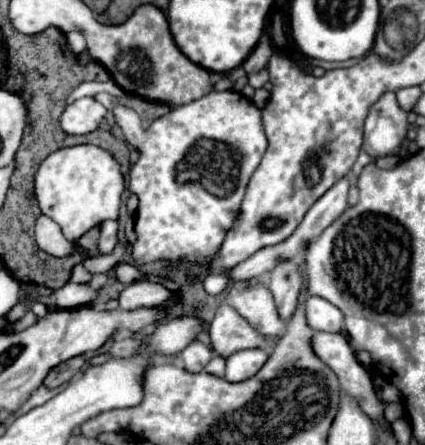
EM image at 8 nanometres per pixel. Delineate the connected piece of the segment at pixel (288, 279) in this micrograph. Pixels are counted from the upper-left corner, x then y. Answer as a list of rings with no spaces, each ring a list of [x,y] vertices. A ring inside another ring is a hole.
[[[295,260],[279,262],[271,272],[267,272],[265,280],[269,280],[267,288],[273,292],[279,316],[283,320],[289,320],[297,308],[299,294],[303,288],[303,276],[299,274],[299,264]]]

